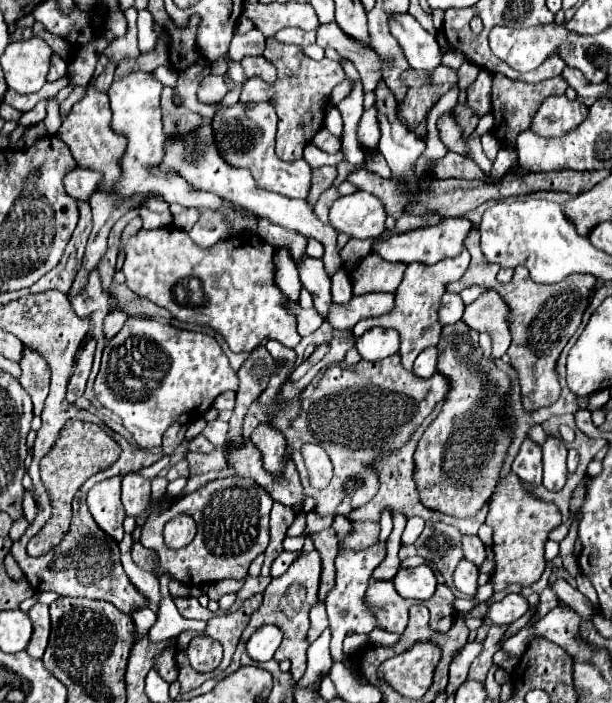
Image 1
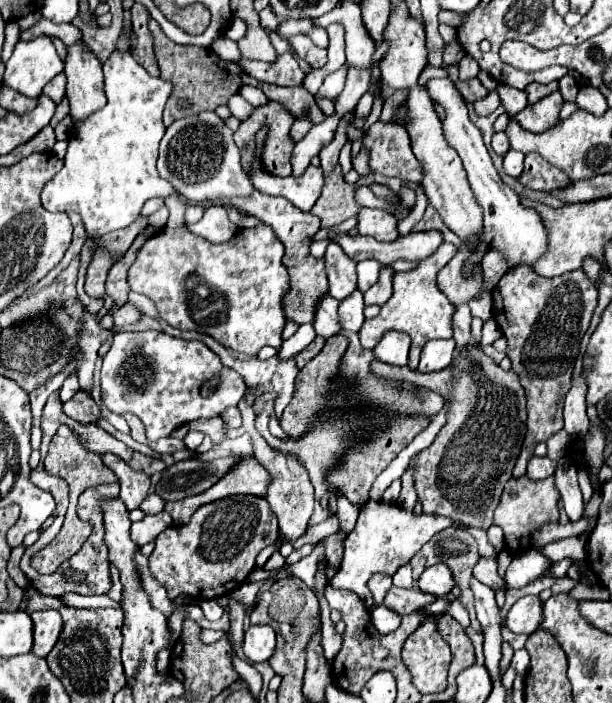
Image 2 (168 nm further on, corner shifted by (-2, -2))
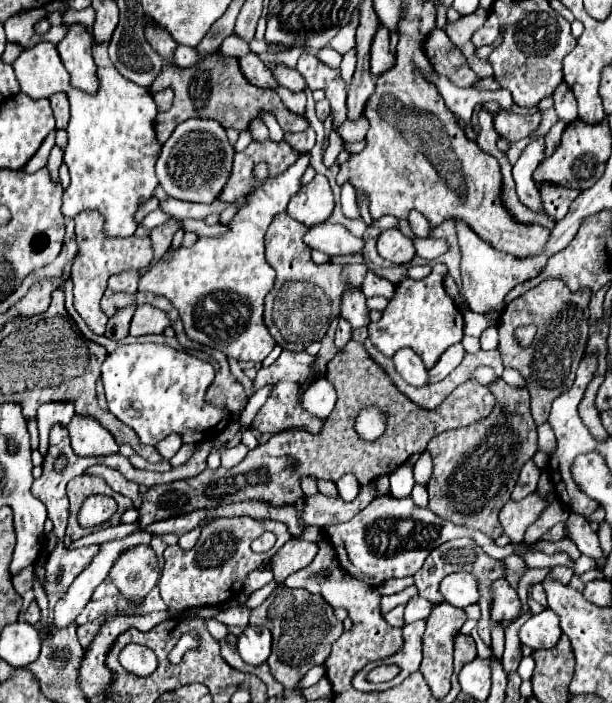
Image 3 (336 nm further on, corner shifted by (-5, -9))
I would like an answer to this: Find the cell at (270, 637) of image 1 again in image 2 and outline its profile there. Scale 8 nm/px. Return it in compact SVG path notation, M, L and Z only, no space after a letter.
M270 625L250 627L244 633L242 651L250 663L262 663L272 657L276 649L276 631Z

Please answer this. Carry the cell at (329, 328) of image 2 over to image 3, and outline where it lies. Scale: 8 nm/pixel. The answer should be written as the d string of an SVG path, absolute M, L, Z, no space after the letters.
M341 318L339 326L337 326L337 334L335 334L335 346L337 346L337 350L341 350L349 340L351 340L351 324Z

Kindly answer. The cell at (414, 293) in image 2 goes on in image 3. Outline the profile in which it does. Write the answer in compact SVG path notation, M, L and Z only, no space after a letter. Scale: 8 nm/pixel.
M435 264L429 276L421 280L407 278L401 284L397 284L395 298L383 310L381 320L369 324L369 340L377 346L377 350L391 358L397 350L411 348L415 354L419 354L419 358L425 362L429 370L451 344L461 342L463 314L443 288L445 274L447 268L443 264Z

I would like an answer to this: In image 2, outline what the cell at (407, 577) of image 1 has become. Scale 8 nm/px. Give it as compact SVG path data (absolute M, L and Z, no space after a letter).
M438 563L438 565L432 565L428 567L420 579L416 581L416 587L426 593L426 595L434 595L434 597L444 597L452 591L454 587L454 579L452 579L452 573L448 571L448 567L444 563Z

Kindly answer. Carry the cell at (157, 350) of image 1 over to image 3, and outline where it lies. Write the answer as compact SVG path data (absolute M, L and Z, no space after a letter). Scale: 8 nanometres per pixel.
M167 344L119 346L107 356L101 368L109 412L135 430L143 444L151 446L169 434L181 434L183 444L211 442L217 438L213 434L219 434L229 424L229 412L205 400L213 378L215 370L209 362Z

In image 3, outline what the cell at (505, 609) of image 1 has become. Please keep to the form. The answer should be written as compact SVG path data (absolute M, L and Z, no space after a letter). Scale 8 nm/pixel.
M543 610L541 614L531 616L519 630L521 644L529 646L531 650L557 646L561 634L563 630L559 626L559 616L553 610Z

